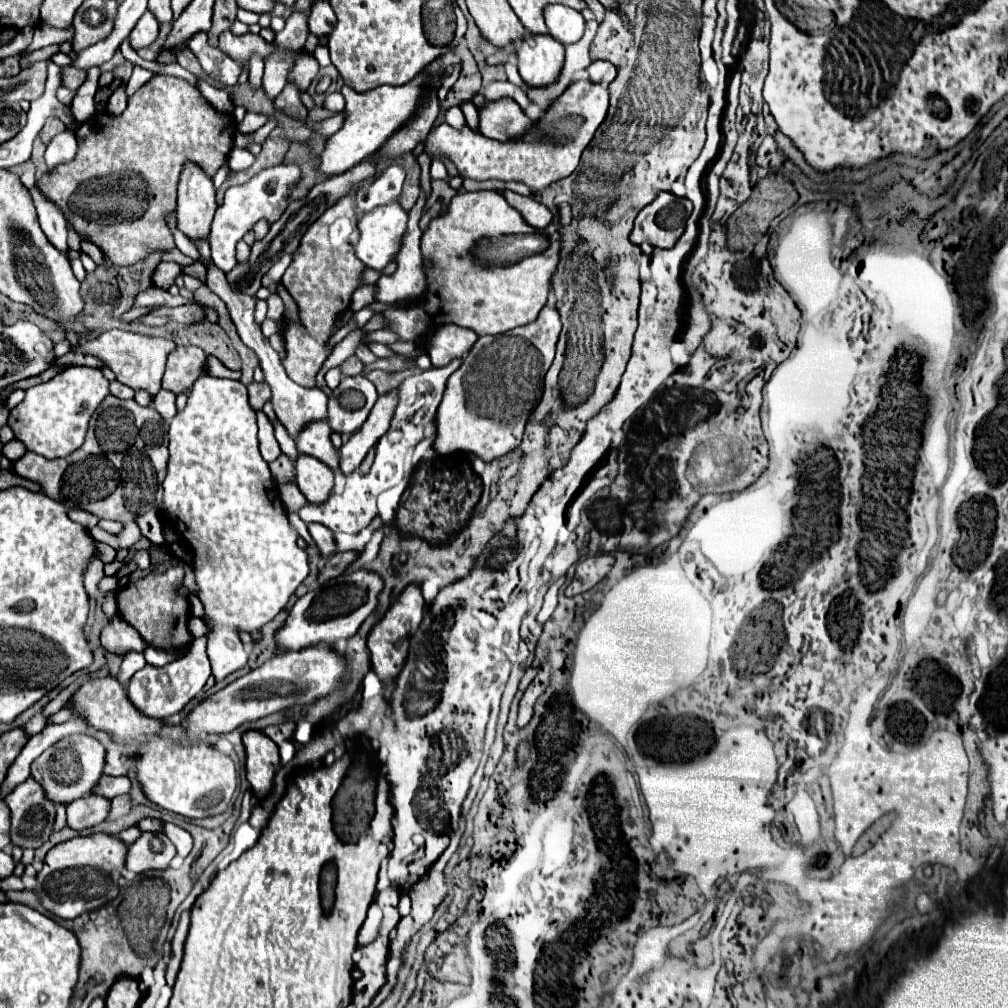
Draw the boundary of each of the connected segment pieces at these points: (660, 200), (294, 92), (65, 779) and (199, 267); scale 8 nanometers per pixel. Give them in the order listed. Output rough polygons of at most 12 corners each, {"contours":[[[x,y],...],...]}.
{"contours":[[[660,193],[634,223],[634,245],[672,249],[686,229],[686,209]],[[294,83],[276,97],[276,109],[304,121],[308,109]],[[68,735],[34,763],[46,797],[68,805],[96,787],[106,749]],[[200,261],[184,267],[184,275],[206,283],[206,267]]]}

